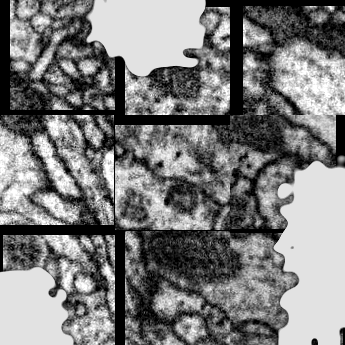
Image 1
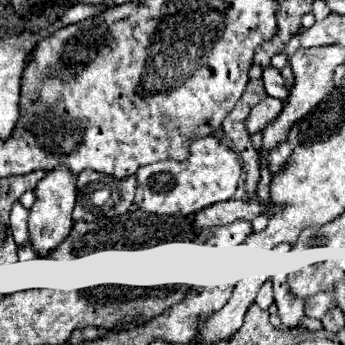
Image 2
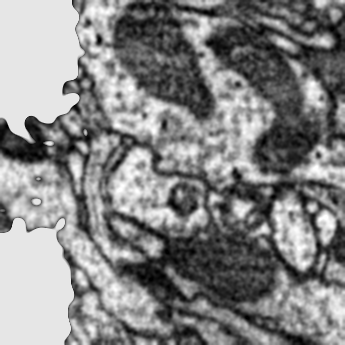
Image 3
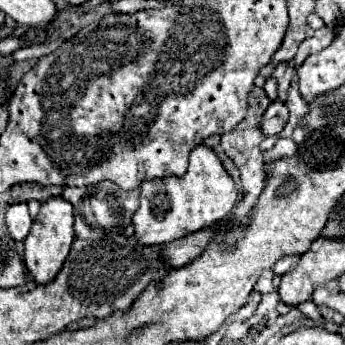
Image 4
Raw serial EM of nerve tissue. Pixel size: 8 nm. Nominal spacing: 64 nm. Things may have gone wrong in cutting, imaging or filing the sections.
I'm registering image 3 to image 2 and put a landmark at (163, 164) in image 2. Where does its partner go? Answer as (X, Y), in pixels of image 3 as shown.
(180, 175)

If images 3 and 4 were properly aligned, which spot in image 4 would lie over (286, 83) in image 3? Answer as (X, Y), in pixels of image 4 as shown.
(58, 83)

